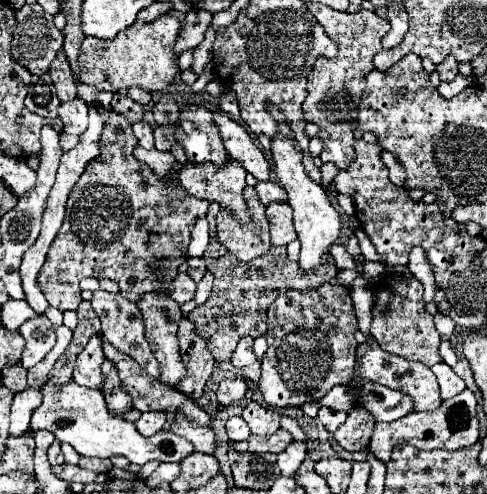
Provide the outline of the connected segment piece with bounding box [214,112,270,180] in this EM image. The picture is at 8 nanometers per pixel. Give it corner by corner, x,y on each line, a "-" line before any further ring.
214,112
214,122
230,158
238,160
256,180
270,180
270,164
260,148
252,142
248,130
222,112

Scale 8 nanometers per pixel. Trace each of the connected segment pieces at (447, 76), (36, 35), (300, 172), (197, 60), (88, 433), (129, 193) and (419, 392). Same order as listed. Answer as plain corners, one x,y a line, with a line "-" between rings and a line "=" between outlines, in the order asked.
446,56
444,62
436,66
436,72
438,72
438,76
440,76
440,82
450,82
450,80
454,80
456,74
458,74
458,62
456,62
456,58
454,58
454,56
=
24,4
20,10
16,10
16,28
12,36
12,58
22,64
30,74
46,74
50,68
50,62
62,48
64,34
54,26
52,16
44,12
38,4
=
268,104
268,114
278,122
278,134
272,136
272,142
270,142
274,172
276,172
278,180
280,180
280,184
282,184
282,188
288,192
288,204
292,206
292,212
294,212
294,230
296,230
298,240
302,244
300,260
298,260
300,268
310,272
310,270
316,270
320,266
320,260
322,260
324,252
328,252
330,246
338,240
340,226
342,226
340,224
340,214
328,202
326,190
320,184
312,182
310,176
306,174
304,164
302,164
302,150
300,150
298,142
292,136
284,134
284,132
292,132
286,118
272,104
=
210,26
206,30
206,36
202,40
202,44
194,50
194,64
192,64
192,70
196,74
200,74
204,70
204,66
212,60
212,44
214,44
214,38
216,38
216,30
=
76,382
66,386
44,384
42,386
44,402
34,412
30,428
32,430
50,430
60,442
68,442
76,448
80,456
94,456
94,458
110,458
110,456
124,456
130,462
142,466
150,460
158,462
180,462
182,458
194,452
194,444
190,440
172,434
170,430
160,430
152,438
144,438
132,422
126,422
122,416
112,416
108,412
104,394
94,388
78,386
=
100,108
100,114
106,114
104,130
98,142
100,156
96,160
90,160
88,168
72,188
64,224
58,236
54,238
48,258
38,276
38,284
48,304
58,308
60,312
78,310
82,300
78,284
82,278
88,276
90,278
102,276
118,282
120,294
130,302
138,302
142,300
144,294
154,292
156,280
152,280
152,276
156,276
156,272
152,272
152,268
146,268
146,264
152,264
152,260
160,260
160,256
186,256
190,242
190,228
196,222
196,218
206,216
208,210
208,202
188,196
184,188
180,188
180,182
176,180
182,168
180,164
174,164
174,170
168,174
168,180
160,180
144,162
136,160
134,156
138,140
132,136
132,124
128,124
124,116
116,116
116,112
106,108
=
372,340
372,344
368,346
366,354
358,360
358,374
362,380
366,382
374,382
374,384
382,384
388,386
392,390
400,390
404,394
410,394
416,400
416,408
414,410
434,410
442,404
440,398
440,390
438,390
438,380
432,374
432,370
420,362
412,362
394,354
388,354
380,348
380,344
376,340

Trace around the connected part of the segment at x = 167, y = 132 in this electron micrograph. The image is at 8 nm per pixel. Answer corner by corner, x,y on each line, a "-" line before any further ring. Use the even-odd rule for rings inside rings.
158,126
154,130
154,140
156,140
156,150
160,152
168,152
174,144
176,144
176,138
174,138
174,132
176,132
176,126

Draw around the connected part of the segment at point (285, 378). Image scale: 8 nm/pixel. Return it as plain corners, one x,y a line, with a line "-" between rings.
318,284
316,288
308,292
288,290
280,294
270,306
268,306
268,350
262,356
262,376
260,376
260,392
264,400
270,406
300,406
304,402
316,402
320,400
332,386
344,384
348,386
352,382
354,364
356,364
356,348
358,342
354,338
354,332
358,330
358,322
354,316
352,300
348,294
348,288
340,284

